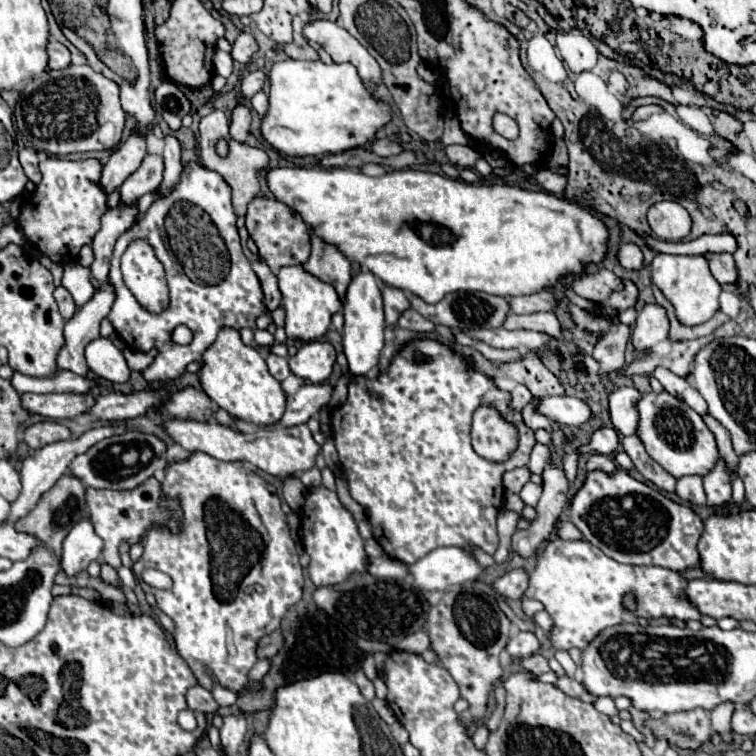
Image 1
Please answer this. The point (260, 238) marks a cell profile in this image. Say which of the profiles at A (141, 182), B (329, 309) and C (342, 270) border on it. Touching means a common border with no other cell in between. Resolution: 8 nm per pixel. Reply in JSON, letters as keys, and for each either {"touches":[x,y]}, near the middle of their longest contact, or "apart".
{"A":"apart","B":{"touches":[289,266]},"C":{"touches":[310,244]}}

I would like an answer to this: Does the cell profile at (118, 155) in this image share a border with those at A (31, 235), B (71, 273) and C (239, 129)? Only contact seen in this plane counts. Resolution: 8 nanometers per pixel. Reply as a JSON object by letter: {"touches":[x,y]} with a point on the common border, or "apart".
{"A":{"touches":[100,181]},"B":"apart","C":"apart"}

